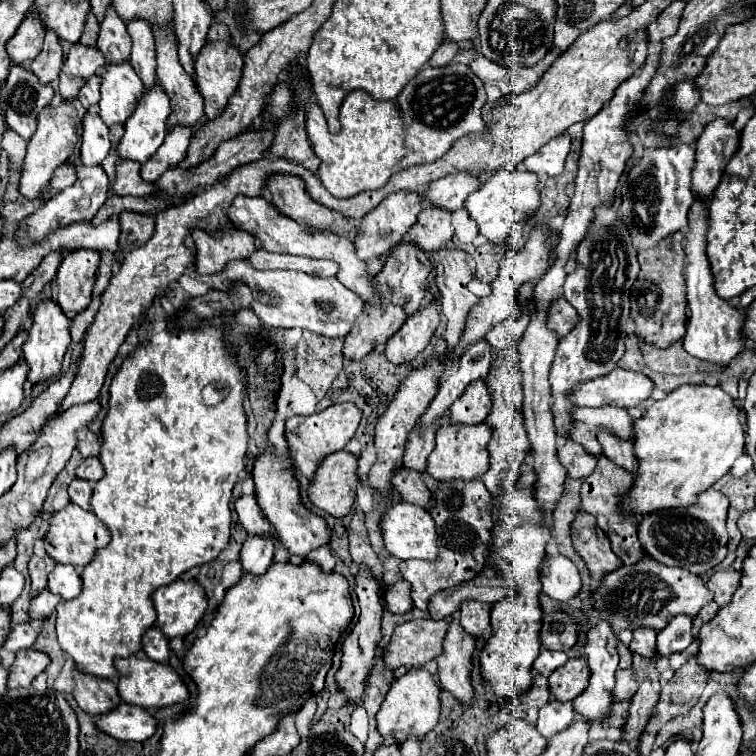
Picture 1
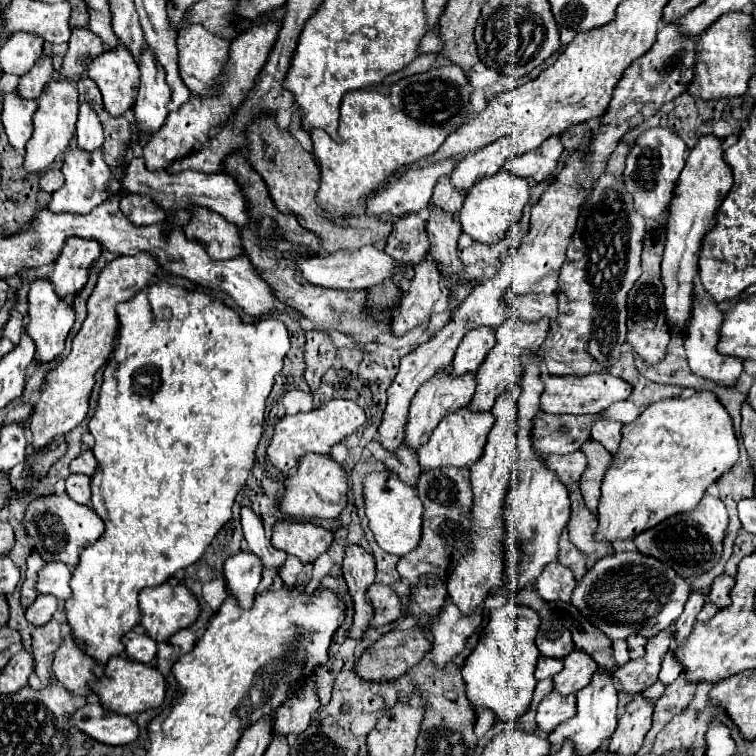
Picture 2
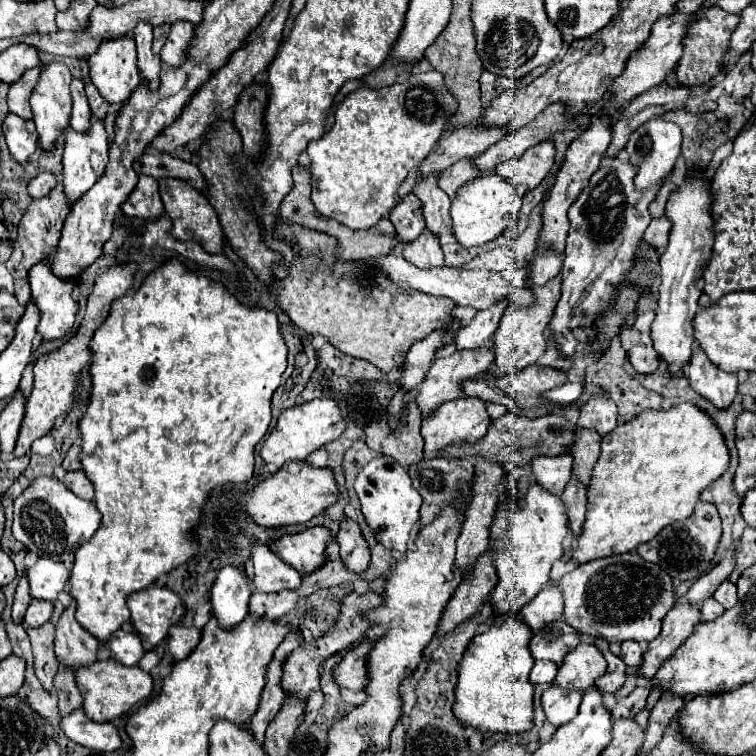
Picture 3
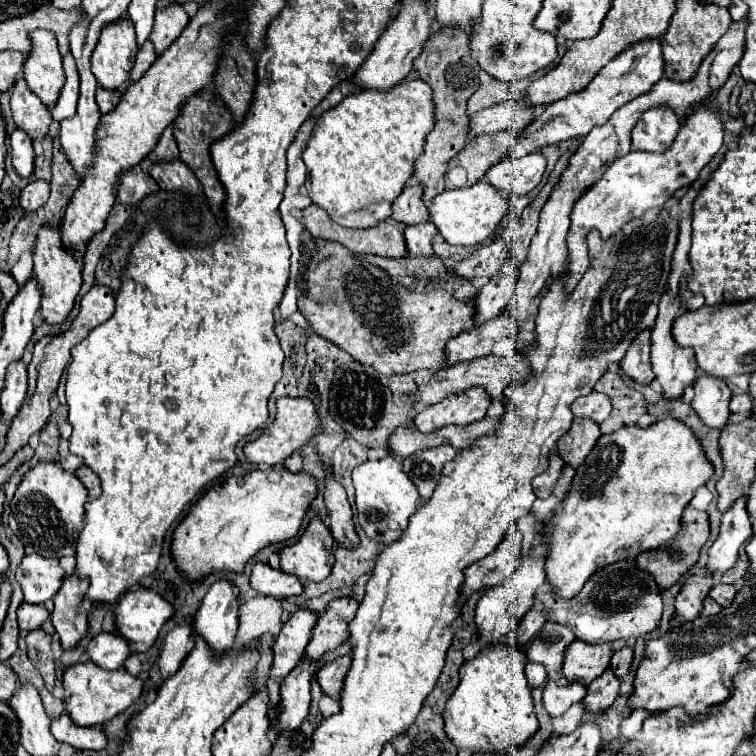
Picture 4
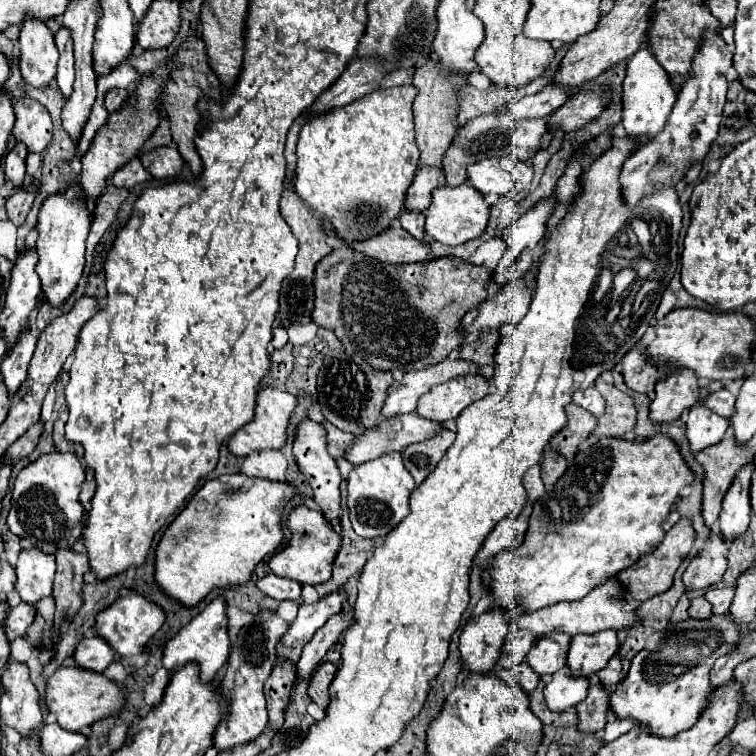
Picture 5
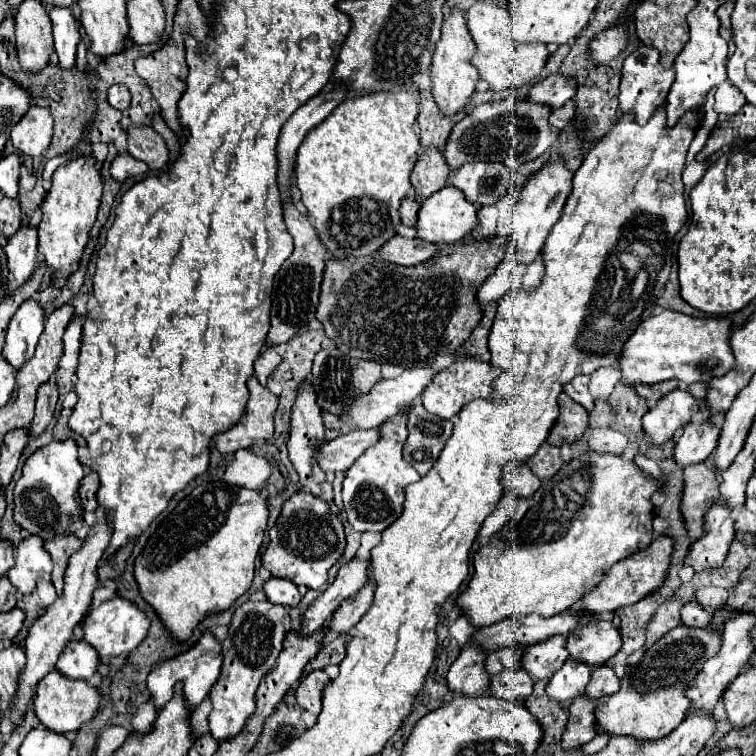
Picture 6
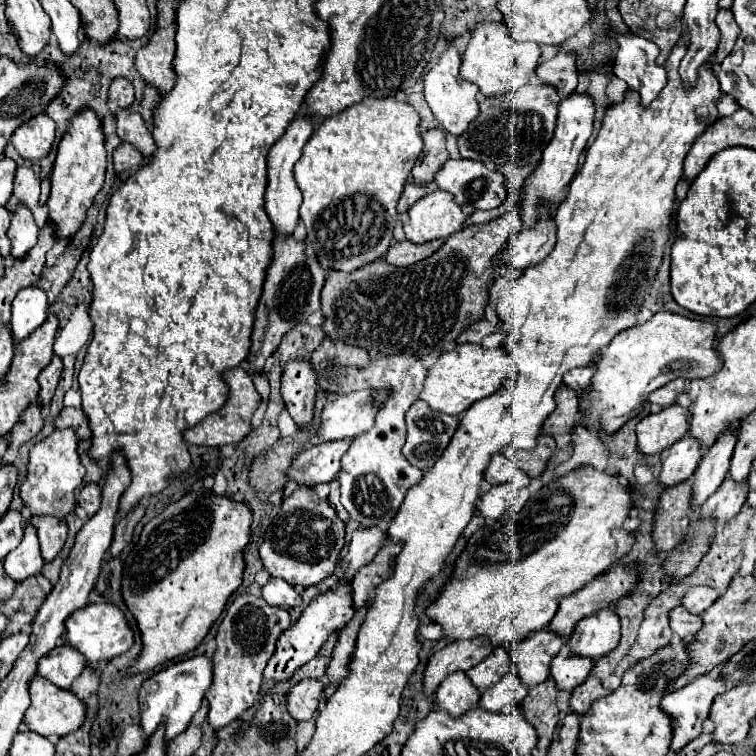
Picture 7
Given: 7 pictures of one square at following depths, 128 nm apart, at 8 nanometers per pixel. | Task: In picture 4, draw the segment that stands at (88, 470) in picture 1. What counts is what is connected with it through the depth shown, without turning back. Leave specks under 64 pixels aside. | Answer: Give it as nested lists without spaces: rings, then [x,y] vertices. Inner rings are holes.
[[[62,438],[62,440],[60,440],[60,458],[58,458],[58,462],[60,462],[60,466],[62,466],[64,470],[68,470],[68,472],[74,472],[76,468],[80,468],[80,466],[82,466],[82,460],[80,460],[78,456],[70,454],[68,446],[70,446],[70,442]]]

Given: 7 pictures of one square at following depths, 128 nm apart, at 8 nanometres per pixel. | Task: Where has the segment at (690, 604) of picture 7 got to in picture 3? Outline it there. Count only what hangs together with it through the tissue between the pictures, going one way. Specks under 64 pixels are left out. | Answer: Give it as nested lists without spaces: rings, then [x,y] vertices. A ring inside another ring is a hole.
[[[724,580],[716,592],[714,592],[714,598],[724,606],[724,608],[732,608],[736,604],[736,584],[730,582],[730,580]]]

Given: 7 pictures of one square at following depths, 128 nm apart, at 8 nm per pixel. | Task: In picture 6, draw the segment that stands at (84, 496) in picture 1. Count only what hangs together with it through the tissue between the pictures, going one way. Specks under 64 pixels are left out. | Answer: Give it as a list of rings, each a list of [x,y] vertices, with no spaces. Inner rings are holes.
[[[88,470],[88,474],[80,482],[80,502],[82,502],[84,510],[94,512],[98,508],[96,490],[98,490],[98,476],[96,476],[96,472]]]

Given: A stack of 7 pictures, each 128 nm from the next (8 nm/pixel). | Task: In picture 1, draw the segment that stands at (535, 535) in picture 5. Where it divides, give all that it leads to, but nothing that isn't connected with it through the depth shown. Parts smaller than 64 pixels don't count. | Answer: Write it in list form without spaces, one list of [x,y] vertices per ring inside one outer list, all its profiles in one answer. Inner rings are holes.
[[[682,384],[680,388],[670,392],[664,400],[656,400],[648,408],[646,416],[636,420],[634,450],[640,468],[634,480],[634,488],[632,492],[628,492],[630,496],[628,504],[632,504],[636,512],[646,516],[662,508],[692,506],[696,502],[696,494],[716,484],[732,468],[736,458],[744,454],[744,430],[740,424],[740,406],[730,394],[722,392],[720,386]]]

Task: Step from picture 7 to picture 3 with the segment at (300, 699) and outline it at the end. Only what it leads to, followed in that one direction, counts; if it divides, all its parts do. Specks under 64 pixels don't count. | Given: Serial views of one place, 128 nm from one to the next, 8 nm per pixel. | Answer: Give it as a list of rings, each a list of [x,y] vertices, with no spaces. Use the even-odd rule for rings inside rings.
[[[362,640],[358,646],[346,652],[342,662],[334,668],[334,680],[340,688],[362,690],[368,684],[368,654],[374,648],[374,640]]]

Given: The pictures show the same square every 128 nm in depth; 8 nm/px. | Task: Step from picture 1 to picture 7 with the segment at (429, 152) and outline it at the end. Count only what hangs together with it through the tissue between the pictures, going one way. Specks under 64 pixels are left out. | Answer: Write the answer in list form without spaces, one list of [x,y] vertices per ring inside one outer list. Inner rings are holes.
[[[364,98],[362,102],[358,102],[354,106],[348,106],[342,112],[326,118],[322,124],[318,124],[318,128],[314,130],[314,134],[306,142],[306,146],[302,150],[302,158],[294,166],[294,176],[296,176],[296,182],[298,182],[300,190],[302,190],[300,218],[304,220],[306,228],[308,228],[306,242],[316,252],[316,256],[318,256],[318,260],[320,260],[324,270],[334,268],[334,270],[342,270],[342,272],[352,272],[360,264],[368,264],[368,262],[372,262],[372,260],[376,260],[376,258],[386,254],[386,250],[388,250],[388,246],[392,242],[392,230],[396,226],[396,202],[398,202],[398,198],[402,194],[402,188],[404,188],[404,184],[406,184],[406,180],[410,176],[410,170],[416,164],[416,158],[422,152],[422,136],[418,134],[418,124],[420,124],[420,116],[414,110],[414,106],[408,104],[408,102],[400,102],[396,98]]]

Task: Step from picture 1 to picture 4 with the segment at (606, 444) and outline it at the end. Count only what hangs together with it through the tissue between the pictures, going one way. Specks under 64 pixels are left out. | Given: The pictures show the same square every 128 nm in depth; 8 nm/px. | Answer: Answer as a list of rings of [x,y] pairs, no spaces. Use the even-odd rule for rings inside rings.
[[[590,392],[588,396],[580,396],[572,402],[572,414],[574,416],[586,416],[594,420],[596,424],[602,424],[612,412],[610,398],[600,392]]]

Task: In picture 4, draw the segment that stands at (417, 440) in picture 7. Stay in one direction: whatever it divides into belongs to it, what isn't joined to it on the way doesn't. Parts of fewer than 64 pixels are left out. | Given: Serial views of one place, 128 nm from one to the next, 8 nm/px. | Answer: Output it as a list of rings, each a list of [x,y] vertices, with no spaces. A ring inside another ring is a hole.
[[[440,446],[440,448],[416,452],[404,460],[404,472],[416,484],[422,502],[428,502],[428,498],[434,494],[444,464],[452,462],[456,454],[458,450],[454,450],[452,446]]]

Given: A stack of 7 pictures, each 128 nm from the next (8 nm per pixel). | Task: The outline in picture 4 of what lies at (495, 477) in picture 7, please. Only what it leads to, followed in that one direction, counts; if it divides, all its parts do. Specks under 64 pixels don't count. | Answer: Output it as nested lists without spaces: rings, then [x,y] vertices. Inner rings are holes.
[[[554,450],[550,454],[550,462],[548,462],[548,468],[544,472],[540,472],[538,476],[534,476],[532,480],[532,486],[534,486],[534,494],[538,498],[548,498],[562,474],[562,468],[564,468],[564,460],[562,456]]]

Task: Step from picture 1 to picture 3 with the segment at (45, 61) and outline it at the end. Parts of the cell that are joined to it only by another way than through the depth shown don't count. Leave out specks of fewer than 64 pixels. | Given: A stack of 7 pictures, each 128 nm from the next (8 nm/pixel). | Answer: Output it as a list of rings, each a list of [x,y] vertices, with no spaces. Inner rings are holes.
[[[40,66],[28,70],[22,74],[22,78],[16,84],[10,84],[8,92],[8,106],[14,114],[22,118],[32,118],[32,106],[30,106],[30,96],[32,90],[36,88],[36,82],[40,80]]]

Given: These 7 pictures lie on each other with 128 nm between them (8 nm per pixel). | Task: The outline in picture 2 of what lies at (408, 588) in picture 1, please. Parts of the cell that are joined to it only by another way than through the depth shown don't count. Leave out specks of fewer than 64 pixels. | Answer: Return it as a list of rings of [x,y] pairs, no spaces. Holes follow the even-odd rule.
[[[372,584],[372,588],[368,590],[368,596],[370,596],[370,602],[374,606],[372,628],[390,624],[402,616],[402,602],[392,586]]]

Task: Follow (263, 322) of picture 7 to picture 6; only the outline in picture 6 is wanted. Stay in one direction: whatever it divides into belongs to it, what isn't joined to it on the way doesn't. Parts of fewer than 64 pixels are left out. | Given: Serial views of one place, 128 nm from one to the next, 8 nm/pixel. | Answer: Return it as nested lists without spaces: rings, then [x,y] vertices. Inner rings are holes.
[[[292,196],[292,200],[282,204],[284,208],[284,222],[294,238],[294,252],[292,256],[282,264],[280,272],[274,280],[274,292],[272,292],[272,314],[270,314],[270,332],[266,346],[278,346],[282,342],[288,342],[294,332],[304,330],[314,318],[316,318],[316,304],[318,304],[318,292],[324,272],[324,260],[326,260],[326,246],[320,242],[316,228],[312,226],[310,218],[298,210],[298,200]]]

